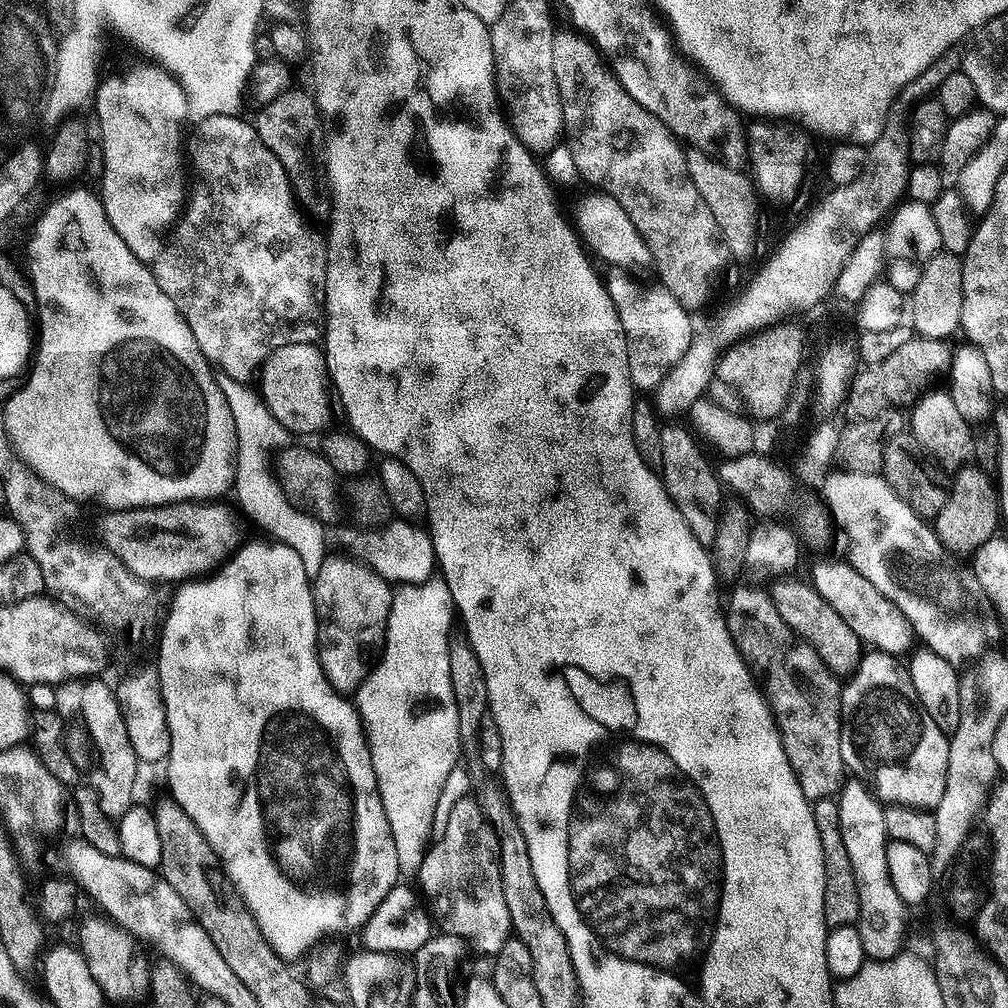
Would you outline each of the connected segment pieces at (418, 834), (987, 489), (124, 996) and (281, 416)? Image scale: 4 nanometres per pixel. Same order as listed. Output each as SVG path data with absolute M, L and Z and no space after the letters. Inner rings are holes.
M433 578L425 584L402 584L393 591L390 618L388 619L388 633L384 639L384 647L372 666L372 671L362 682L362 686L354 693L354 703L360 720L364 723L364 732L368 735L368 745L374 762L376 774L376 789L382 798L382 810L386 810L386 822L390 822L390 834L394 834L394 850L398 850L398 866L401 873L419 873L420 863L428 853L430 841L433 839L434 810L438 810L438 797L442 795L442 786L454 770L461 763L460 735L458 734L458 706L454 702L454 690L450 686L450 658L448 657L448 641L453 635L452 620L454 624L454 609L452 595L442 578Z
M969 462L955 469L950 480L950 491L946 498L946 506L934 518L936 536L944 543L945 548L953 554L971 554L982 542L993 539L997 535L996 527L1002 523L1000 515L1000 497L997 485L976 465Z
M96 913L83 918L78 928L78 950L94 974L94 982L109 1001L128 1000L131 996L144 996L148 990L150 959L140 949L139 940L105 915Z
M287 344L274 350L260 365L259 380L258 395L281 429L288 432L325 431L330 381L323 351L316 344Z

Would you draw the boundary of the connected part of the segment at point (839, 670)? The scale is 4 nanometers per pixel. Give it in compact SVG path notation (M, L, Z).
M776 578L770 587L770 595L774 602L774 610L782 614L782 622L790 626L790 630L797 632L802 639L826 662L826 666L836 677L847 678L855 672L856 667L860 664L862 655L862 642L850 626L846 626L846 621L837 614L834 606L818 594L818 590L813 588L807 579L792 580L796 578Z

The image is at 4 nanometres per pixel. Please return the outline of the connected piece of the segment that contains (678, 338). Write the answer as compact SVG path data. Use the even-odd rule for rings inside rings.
M609 267L606 272L608 293L614 306L620 309L622 330L627 334L628 361L633 389L648 394L660 387L666 374L686 354L694 335L693 317L672 296L663 291L644 292L635 284L633 277L622 268Z

